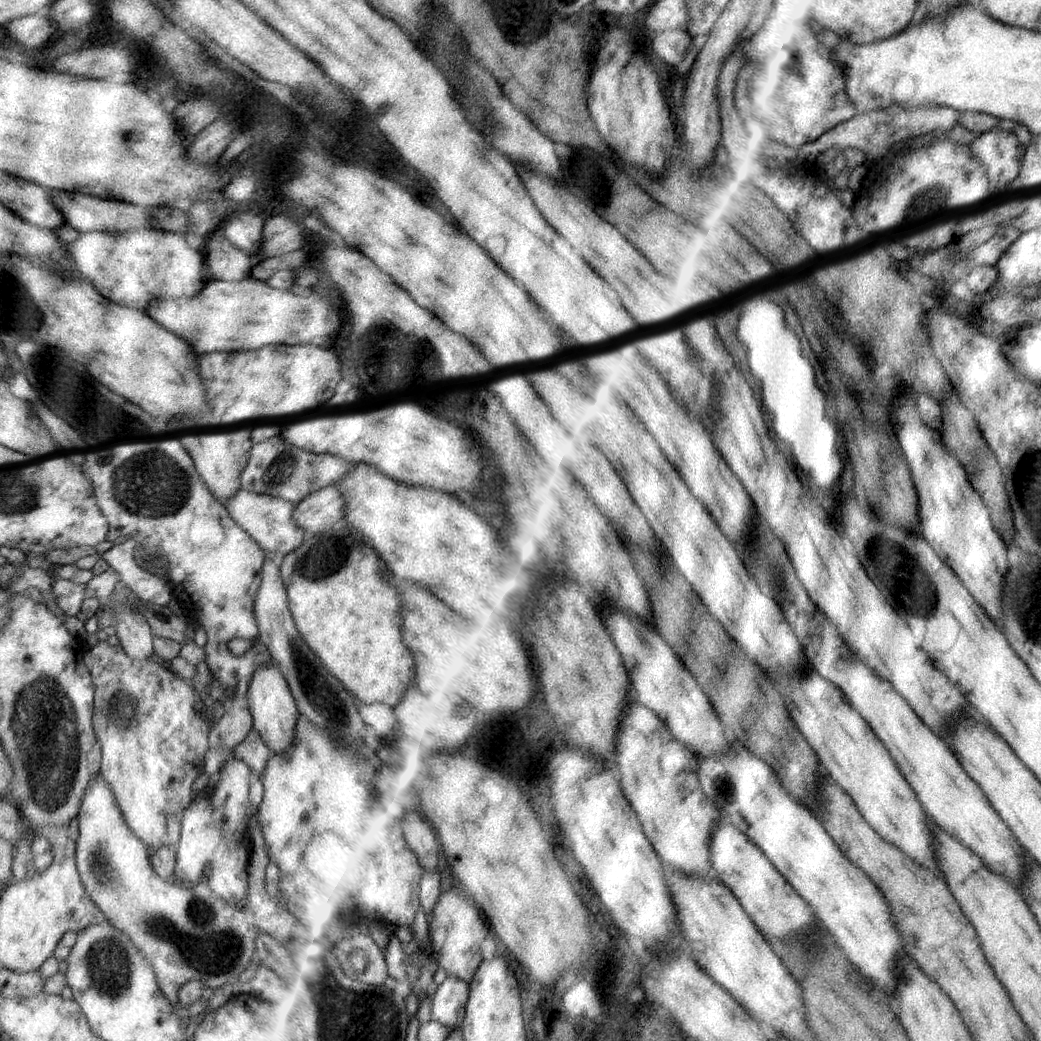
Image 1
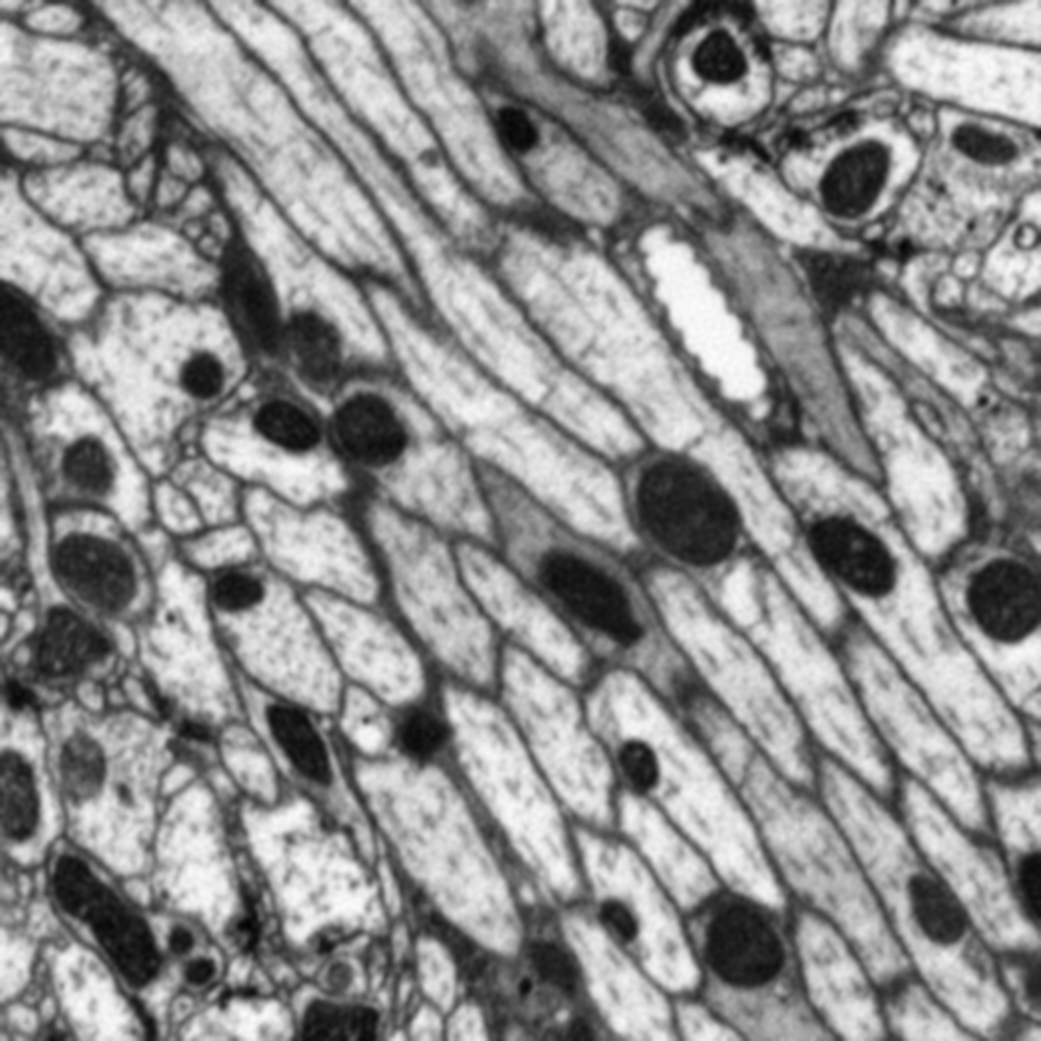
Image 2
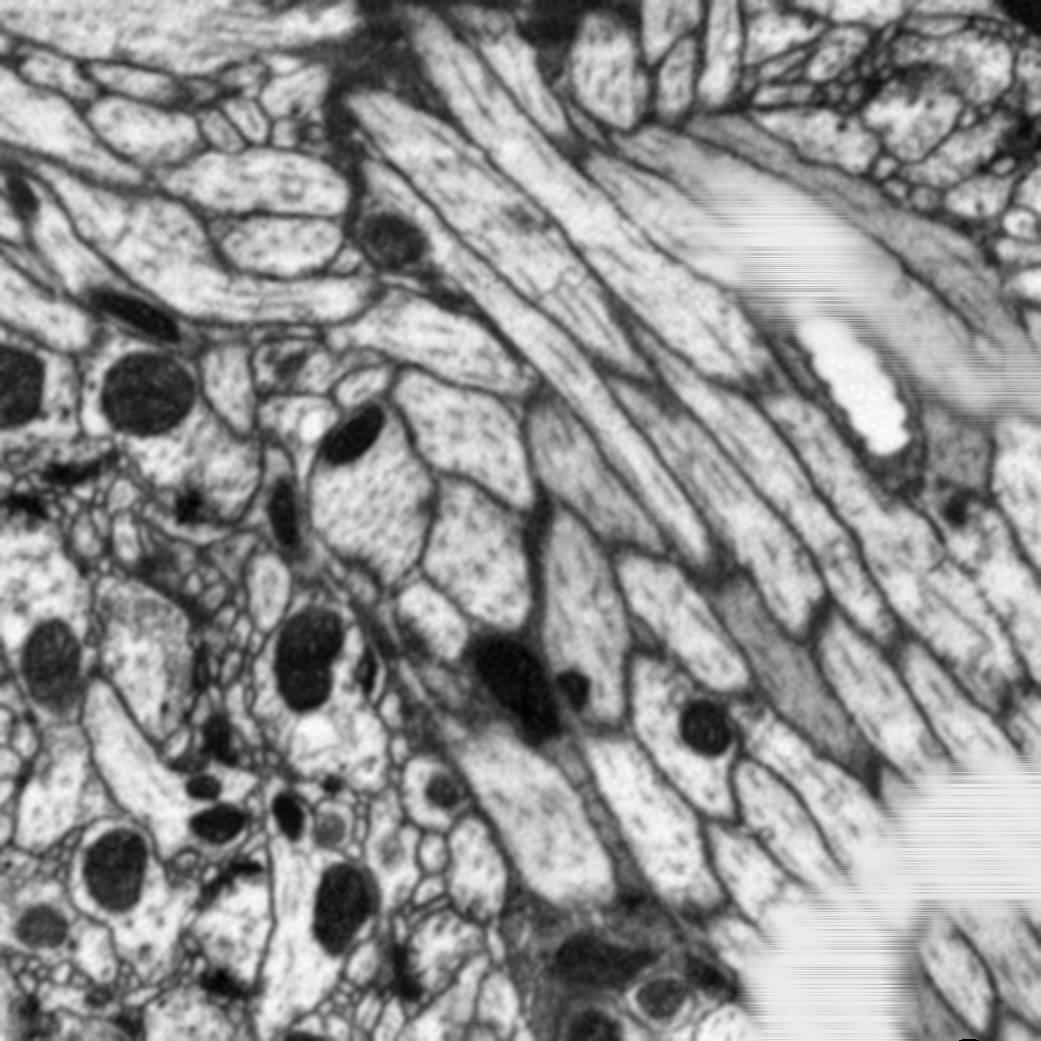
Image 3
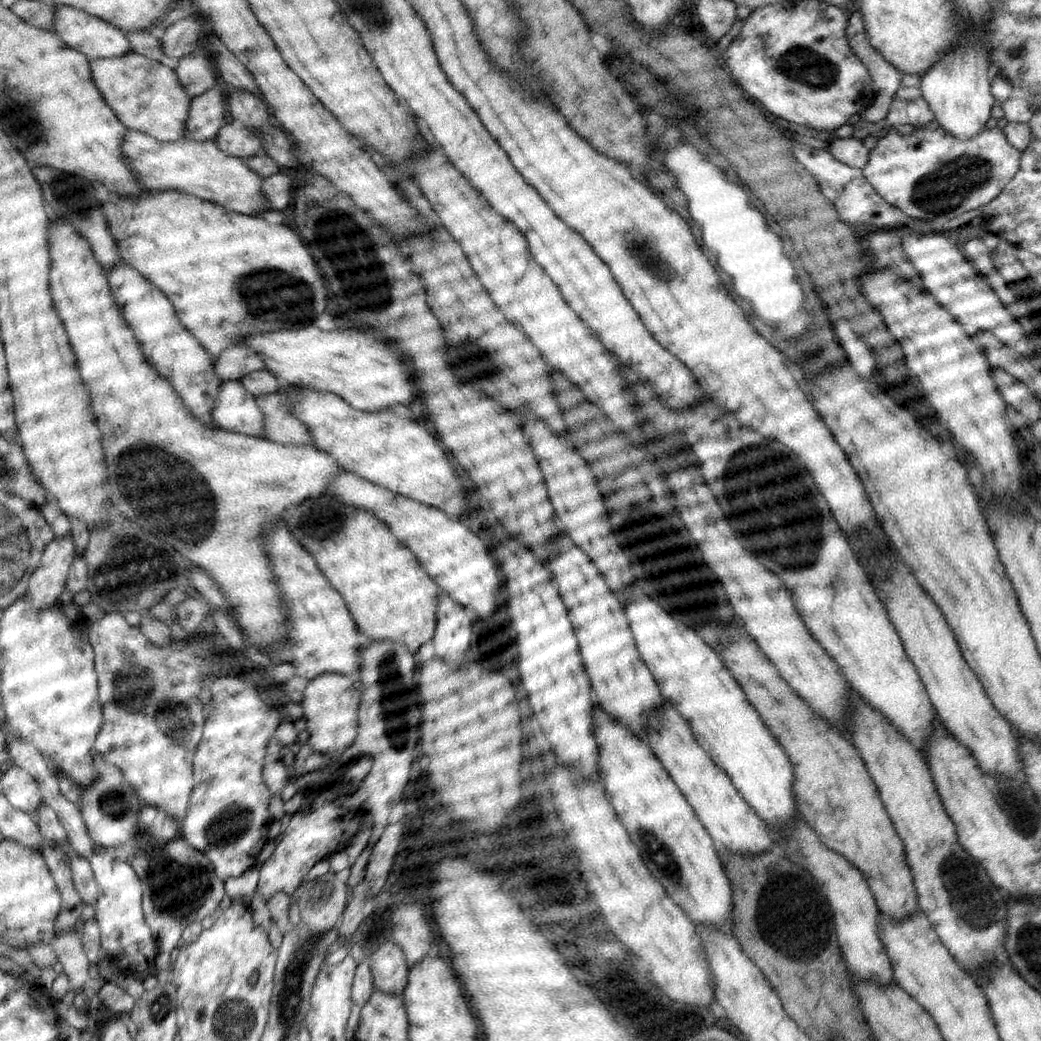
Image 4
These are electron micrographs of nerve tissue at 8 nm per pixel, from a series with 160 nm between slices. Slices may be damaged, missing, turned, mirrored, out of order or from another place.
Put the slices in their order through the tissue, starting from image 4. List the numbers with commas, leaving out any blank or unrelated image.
4, 2, 1, 3

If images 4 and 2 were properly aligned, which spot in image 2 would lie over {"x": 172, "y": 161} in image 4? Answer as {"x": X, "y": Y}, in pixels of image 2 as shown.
{"x": 94, "y": 249}

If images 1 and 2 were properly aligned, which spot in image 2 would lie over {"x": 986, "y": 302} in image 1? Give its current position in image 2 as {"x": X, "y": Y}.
{"x": 960, "y": 320}

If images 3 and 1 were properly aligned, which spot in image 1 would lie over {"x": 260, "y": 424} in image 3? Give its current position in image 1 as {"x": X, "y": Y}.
{"x": 254, "y": 524}

